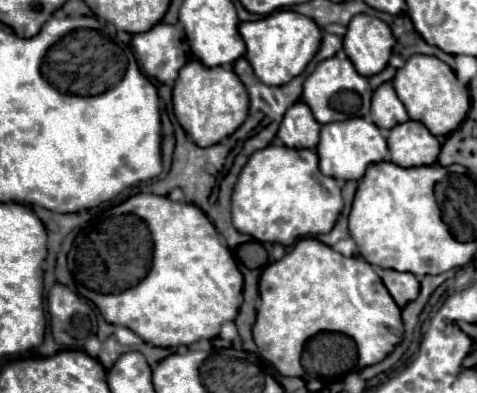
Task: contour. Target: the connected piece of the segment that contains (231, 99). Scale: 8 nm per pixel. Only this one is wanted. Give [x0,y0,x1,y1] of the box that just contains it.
[173,58,249,146]

